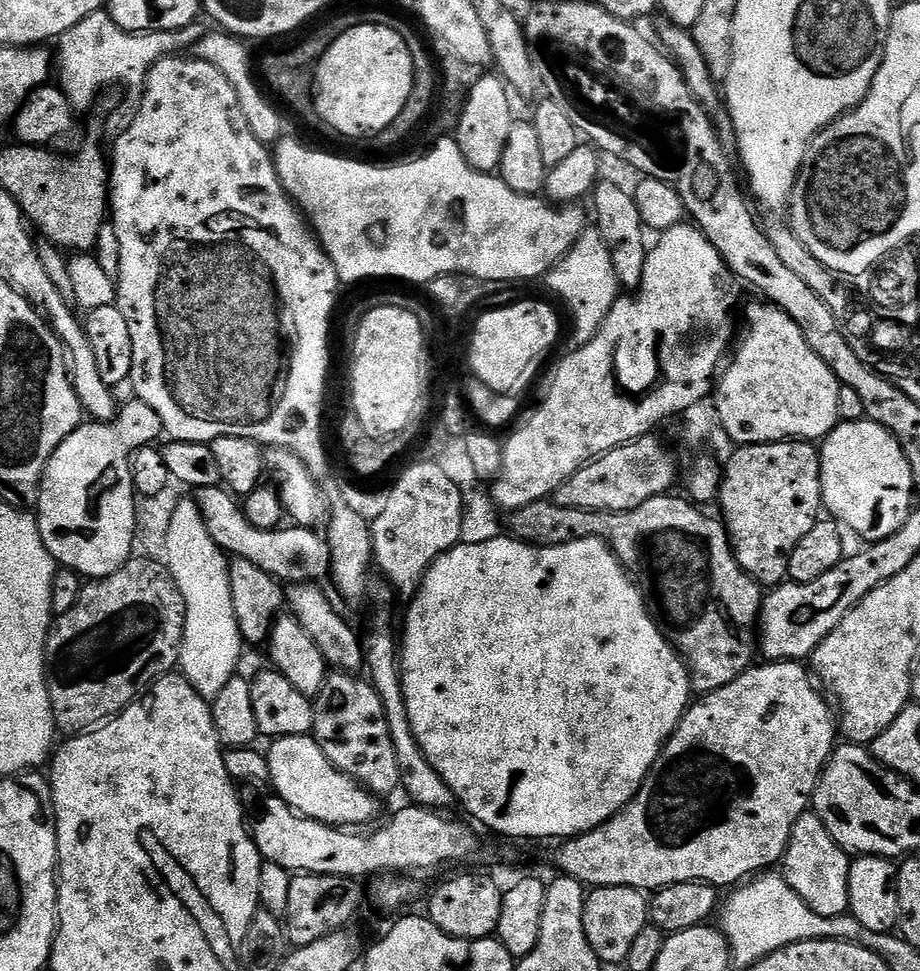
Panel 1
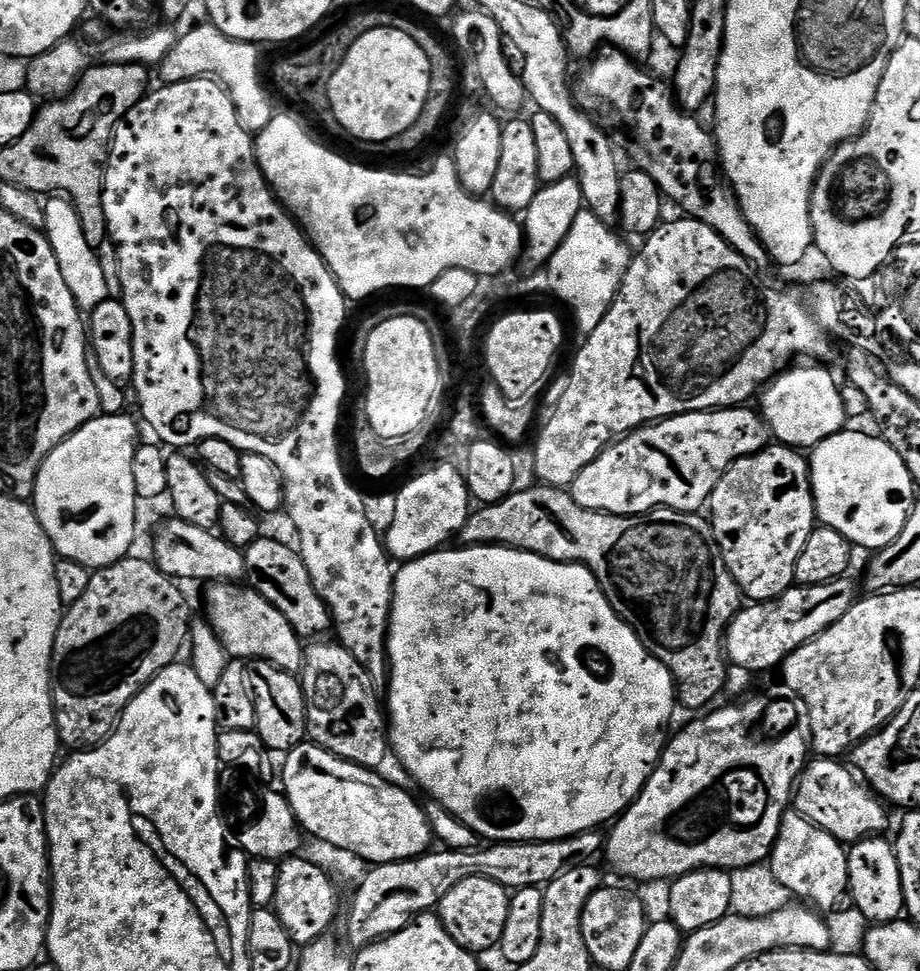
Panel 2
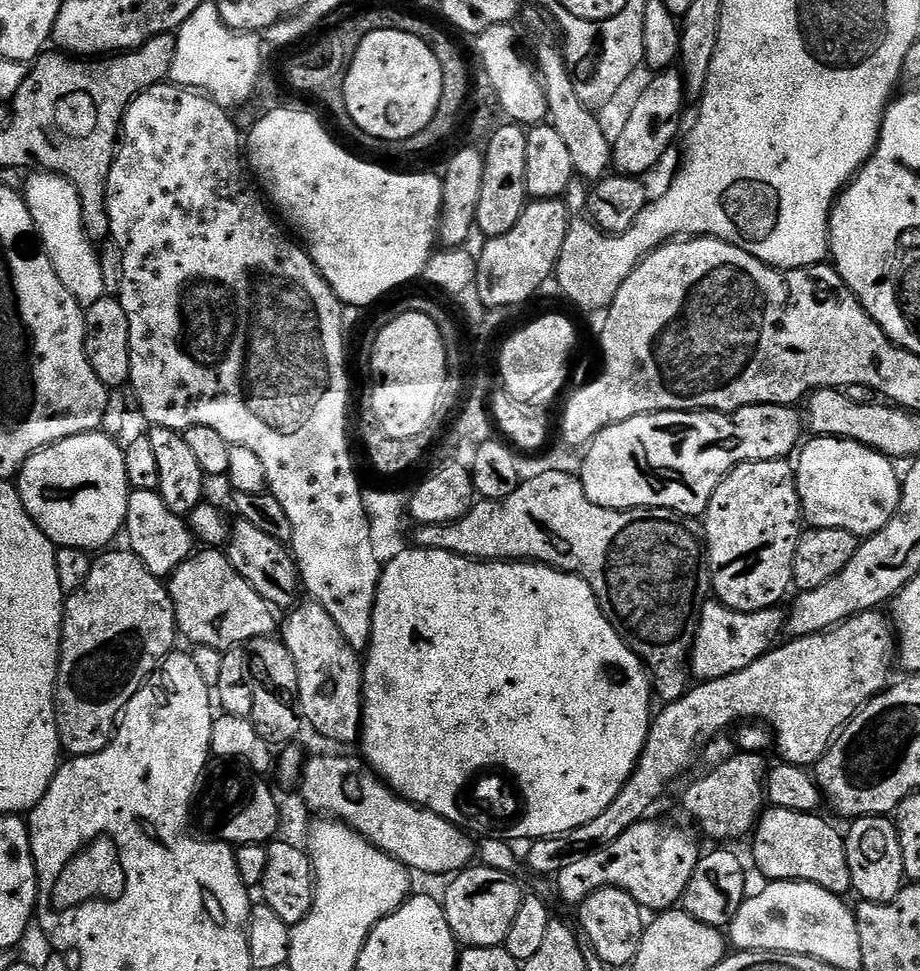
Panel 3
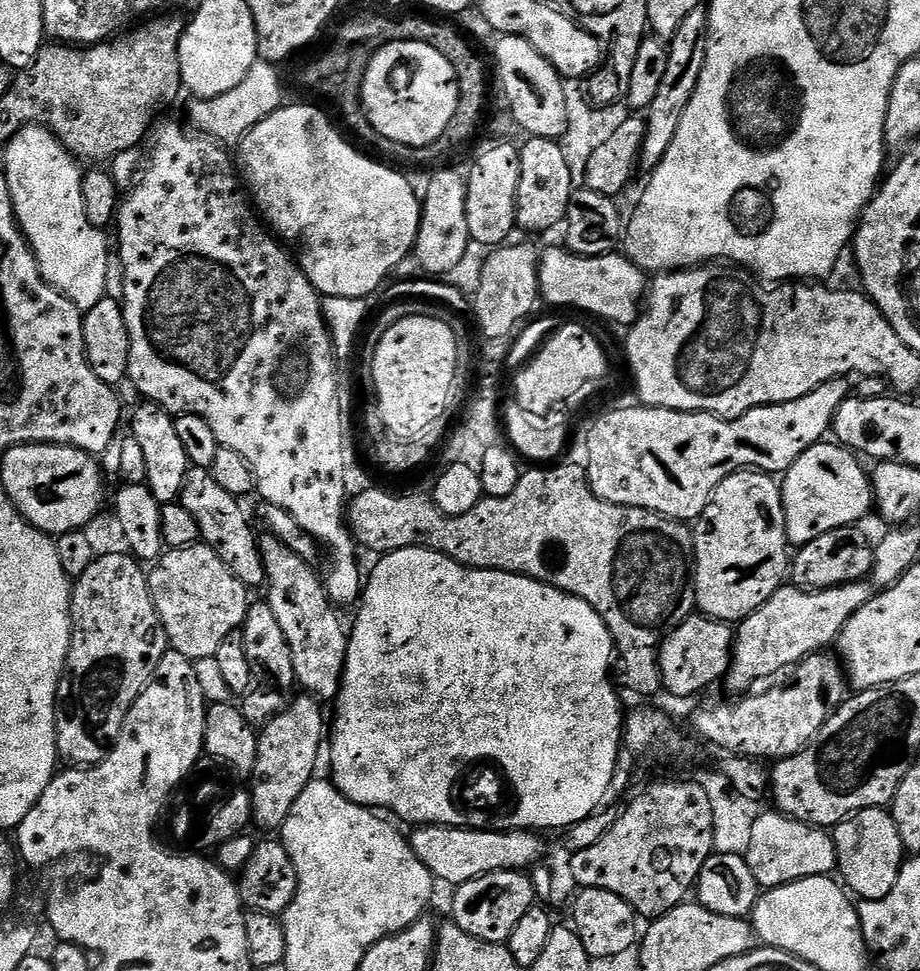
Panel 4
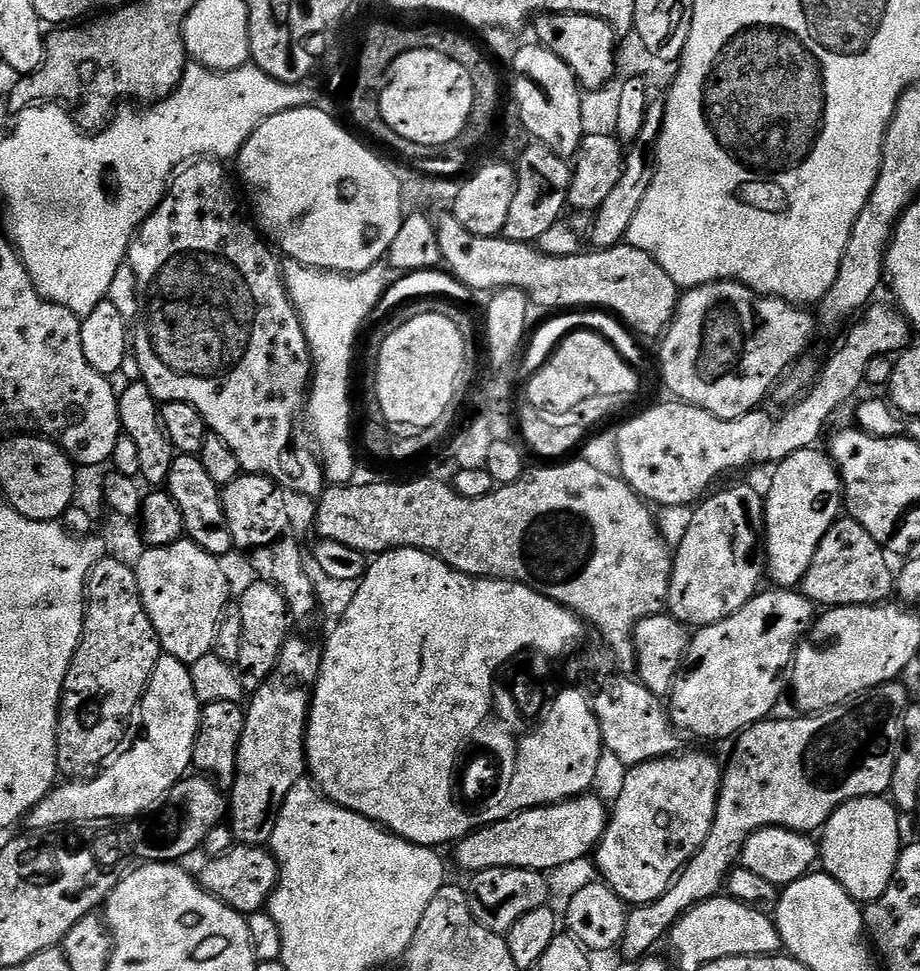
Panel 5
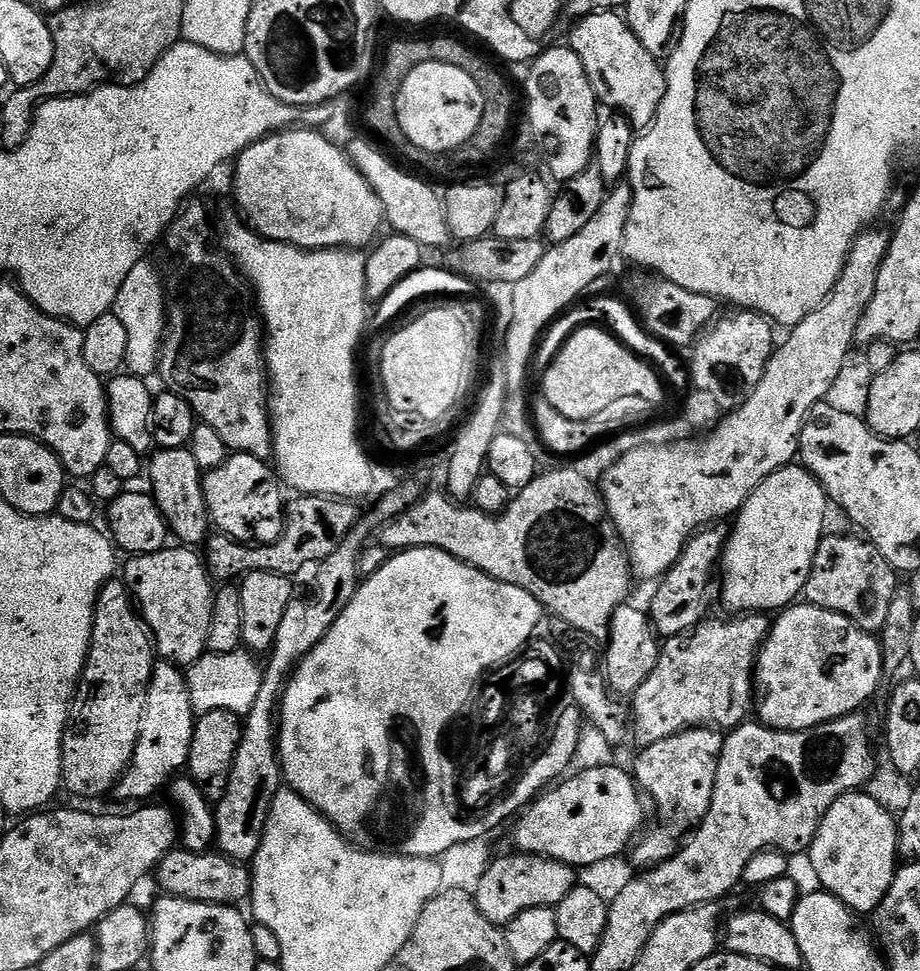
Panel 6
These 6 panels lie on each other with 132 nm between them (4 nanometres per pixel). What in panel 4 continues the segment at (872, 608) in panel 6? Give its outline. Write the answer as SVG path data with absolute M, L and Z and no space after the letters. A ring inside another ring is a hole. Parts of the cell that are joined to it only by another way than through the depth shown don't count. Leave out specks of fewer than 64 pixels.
M860 526L835 528L818 538L814 538L814 542L799 545L790 560L791 583L806 592L820 592L824 588L842 588L845 584L853 584L859 580L871 577L874 544L873 541L868 541L868 536L862 529L863 527Z

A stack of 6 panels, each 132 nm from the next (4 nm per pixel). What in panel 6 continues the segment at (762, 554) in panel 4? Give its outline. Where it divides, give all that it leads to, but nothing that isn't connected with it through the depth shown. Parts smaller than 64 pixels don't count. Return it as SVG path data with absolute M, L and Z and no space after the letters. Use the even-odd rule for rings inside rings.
M709 526L697 532L684 547L676 565L655 585L650 619L657 637L681 636L709 619L711 612L708 611L718 600L718 569L726 545L726 532L720 528L723 527Z

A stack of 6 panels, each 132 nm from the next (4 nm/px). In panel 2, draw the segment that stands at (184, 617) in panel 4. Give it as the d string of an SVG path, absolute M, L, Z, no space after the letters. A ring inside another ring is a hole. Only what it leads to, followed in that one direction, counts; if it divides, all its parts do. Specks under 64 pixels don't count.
M212 582L207 588L208 593L204 596L204 608L208 611L206 619L229 657L245 662L265 660L293 674L303 669L305 645L302 638L255 588L240 582Z

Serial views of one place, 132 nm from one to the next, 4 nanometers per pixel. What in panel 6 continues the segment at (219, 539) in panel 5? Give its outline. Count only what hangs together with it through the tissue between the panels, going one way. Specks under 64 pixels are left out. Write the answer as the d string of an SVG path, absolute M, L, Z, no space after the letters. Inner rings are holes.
M162 448L153 451L146 464L146 476L147 472L148 480L152 483L150 495L156 501L162 518L168 524L169 533L175 539L177 536L180 539L177 541L181 545L203 545L210 535L210 521L204 497L202 469L198 466L198 462L194 462L194 454L191 450L188 448Z

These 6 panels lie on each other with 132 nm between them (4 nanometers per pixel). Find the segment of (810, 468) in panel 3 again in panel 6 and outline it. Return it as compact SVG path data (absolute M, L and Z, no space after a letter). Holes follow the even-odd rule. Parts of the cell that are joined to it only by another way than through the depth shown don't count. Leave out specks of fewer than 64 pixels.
M796 462L770 474L770 478L754 489L734 517L736 526L734 532L727 535L722 557L722 585L718 596L722 604L724 600L725 606L732 611L729 613L772 614L789 607L803 593L816 551L826 535L824 519L828 516L828 508L830 501L824 487L814 478L814 474Z

